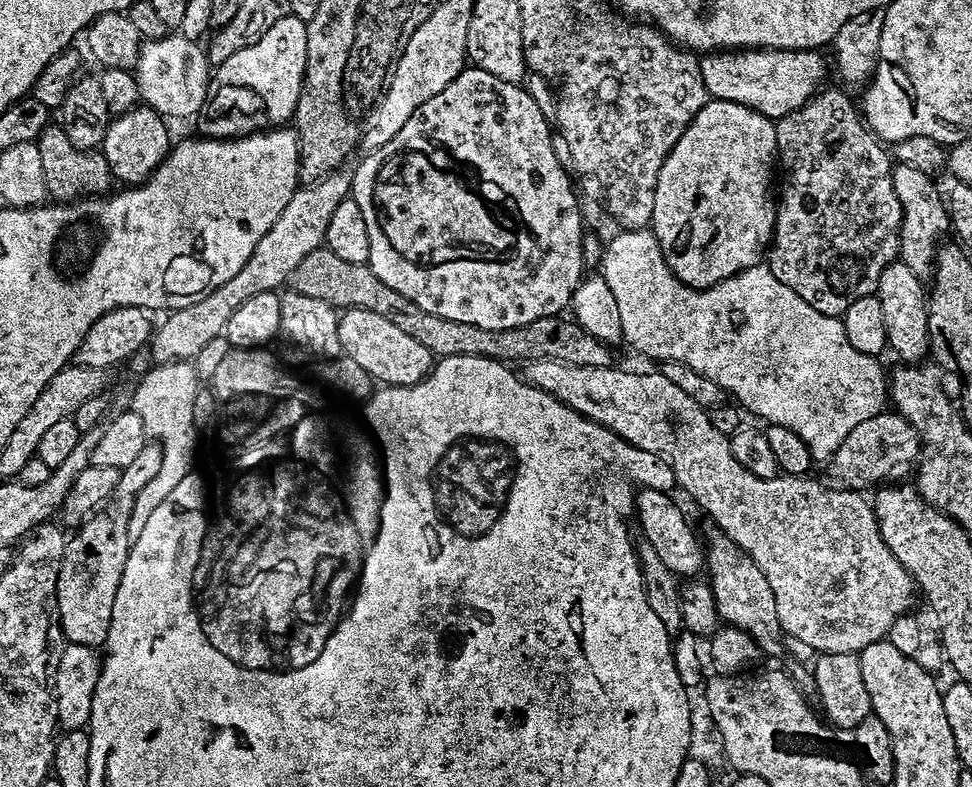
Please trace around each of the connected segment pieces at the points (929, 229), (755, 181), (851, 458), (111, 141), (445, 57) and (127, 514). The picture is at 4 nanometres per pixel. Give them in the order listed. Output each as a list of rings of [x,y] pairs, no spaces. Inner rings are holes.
[[[897,163],[892,170],[892,181],[894,192],[898,194],[898,202],[904,208],[900,227],[899,259],[906,266],[910,266],[910,270],[914,270],[920,280],[931,281],[938,255],[936,235],[944,231],[947,233],[950,228],[945,197],[936,189],[937,181],[922,170],[914,170],[914,166]]]
[[[710,100],[699,114],[692,120],[692,124],[685,130],[682,138],[674,146],[671,154],[670,167],[666,172],[666,179],[656,197],[656,215],[654,217],[654,231],[661,243],[666,247],[666,254],[672,271],[692,288],[713,288],[715,284],[721,284],[723,280],[738,272],[745,272],[747,268],[757,267],[764,256],[764,251],[769,251],[774,240],[774,229],[776,227],[776,215],[778,213],[778,200],[772,196],[772,171],[777,171],[778,153],[776,150],[776,126],[769,117],[744,104],[730,102],[729,100]]]
[[[885,410],[866,418],[846,438],[846,442],[830,457],[832,476],[837,485],[853,490],[875,489],[885,482],[900,482],[917,467],[922,456],[920,436],[899,412]],[[884,480],[884,481],[883,481]],[[876,484],[876,485],[875,485]]]
[[[137,106],[122,115],[117,115],[109,123],[102,151],[117,181],[125,180],[128,186],[139,186],[151,179],[152,173],[160,167],[173,147],[174,140],[168,137],[165,117],[157,114],[153,108]]]
[[[441,6],[433,10],[430,18],[426,18],[426,22],[422,26],[418,26],[418,30],[414,30],[414,38],[410,38],[406,50],[401,52],[400,60],[396,64],[396,71],[393,72],[392,79],[374,112],[378,143],[384,144],[387,140],[394,139],[411,122],[415,112],[417,115],[429,100],[433,100],[439,92],[446,90],[454,82],[454,78],[458,78],[458,74],[464,71],[466,67],[464,55],[468,52],[470,28],[467,23],[460,24],[463,20],[465,22],[466,16],[464,18],[462,13],[455,12],[454,9],[447,8],[447,6]]]
[[[145,442],[142,446],[142,454],[138,454],[138,458],[134,458],[134,462],[126,469],[123,469],[120,474],[120,481],[116,487],[116,491],[112,493],[106,507],[99,513],[100,520],[88,520],[80,528],[80,533],[76,537],[69,539],[66,544],[66,551],[64,554],[64,564],[60,567],[60,625],[64,627],[64,635],[71,643],[74,644],[85,644],[88,648],[96,648],[97,646],[103,645],[105,641],[109,639],[110,633],[114,628],[114,617],[118,612],[118,601],[121,599],[120,584],[123,582],[123,574],[127,570],[128,562],[128,549],[130,547],[130,536],[128,540],[128,519],[132,516],[132,511],[136,508],[136,495],[139,497],[143,493],[144,488],[150,482],[154,482],[154,478],[158,474],[158,470],[162,470],[162,452],[163,449],[160,445],[155,442]]]

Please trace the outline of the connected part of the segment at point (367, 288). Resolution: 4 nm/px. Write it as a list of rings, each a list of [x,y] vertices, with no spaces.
[[[327,246],[315,248],[303,259],[302,268],[295,272],[290,281],[290,288],[308,298],[318,298],[337,310],[361,308],[385,315],[400,329],[429,347],[436,358],[485,356],[501,362],[557,360],[567,364],[607,368],[614,364],[613,349],[575,319],[564,320],[563,315],[547,316],[538,318],[538,322],[530,322],[526,326],[510,330],[482,330],[482,326],[470,326],[470,322],[454,322],[450,318],[430,314],[430,310],[422,310],[418,302],[406,298],[406,294],[398,294],[398,290],[393,290],[391,286],[386,286],[386,282],[382,282],[382,278],[378,278],[378,274],[374,274],[368,264],[343,261]]]

